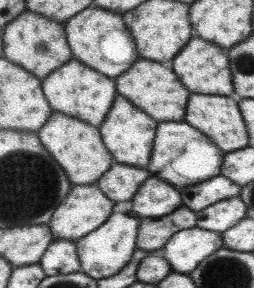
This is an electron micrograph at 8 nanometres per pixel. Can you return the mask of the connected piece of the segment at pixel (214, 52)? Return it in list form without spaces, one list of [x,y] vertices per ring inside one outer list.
[[[192,38],[173,58],[171,70],[189,92],[229,96],[233,92],[233,87],[227,64],[223,66],[217,60],[221,54],[223,54],[221,48],[198,38]]]

